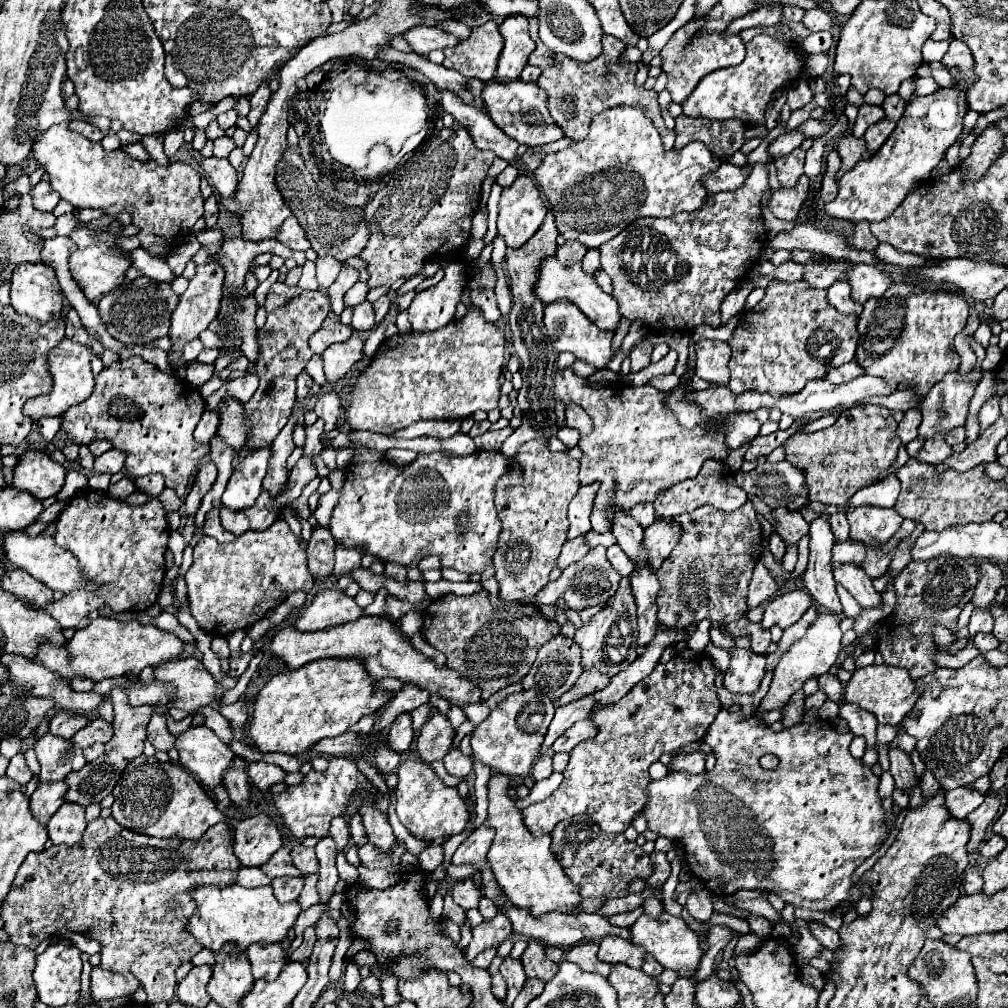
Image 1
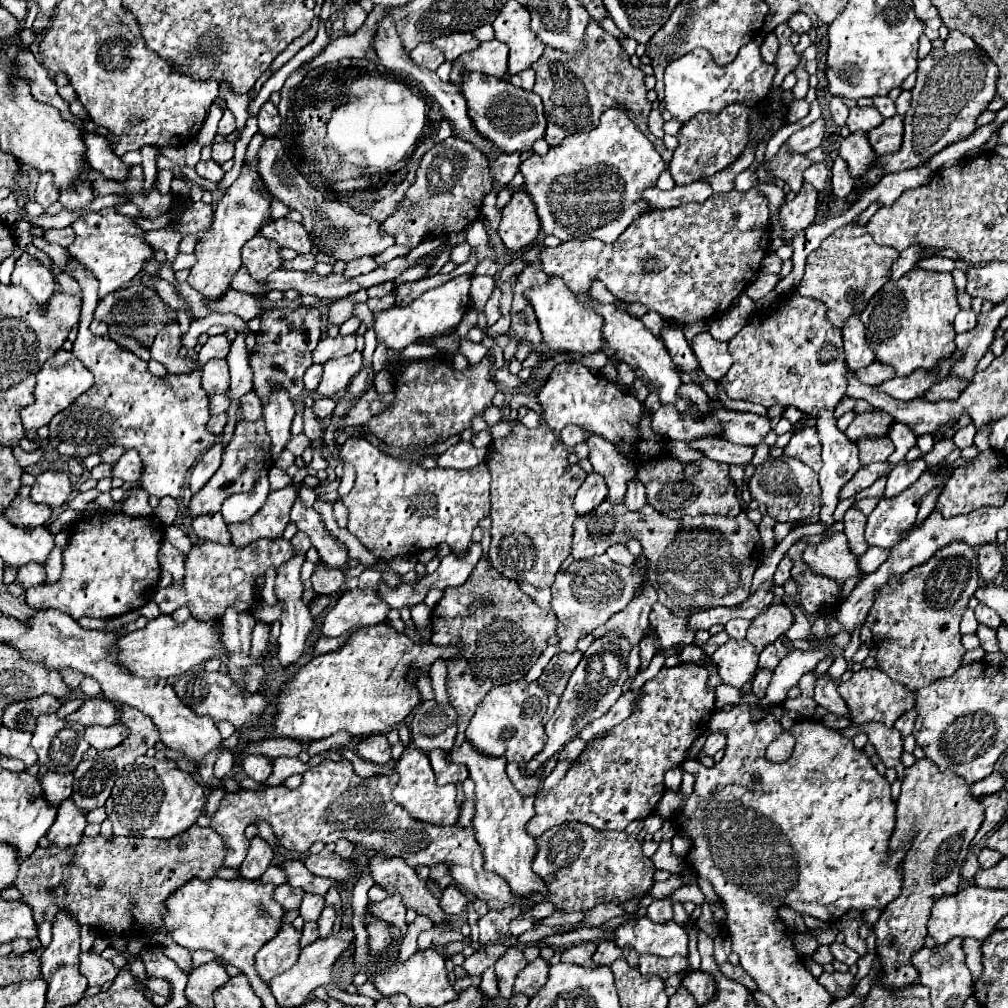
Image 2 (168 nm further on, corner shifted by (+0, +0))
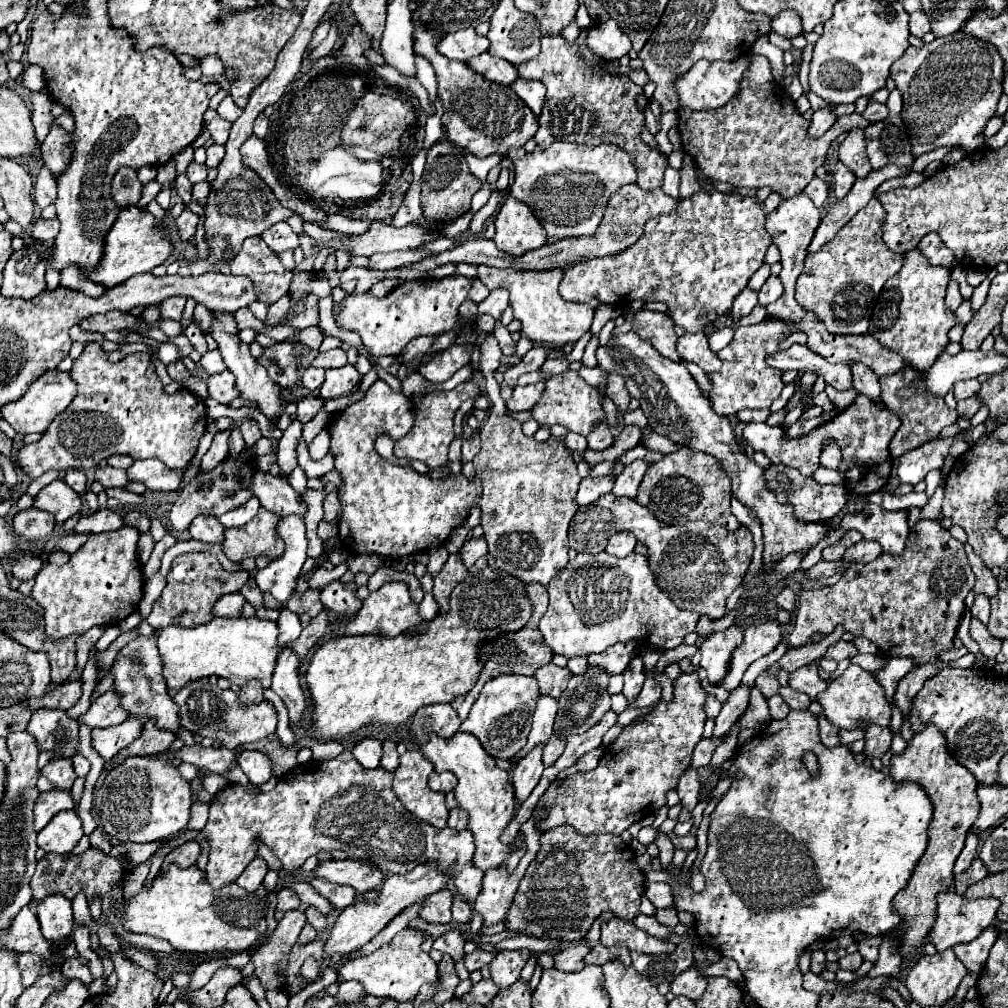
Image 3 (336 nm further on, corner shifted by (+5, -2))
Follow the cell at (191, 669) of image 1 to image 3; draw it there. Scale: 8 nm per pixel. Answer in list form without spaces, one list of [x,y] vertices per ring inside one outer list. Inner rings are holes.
[[[196,679],[188,683],[188,687],[182,687],[174,695],[174,701],[180,705],[180,717],[182,717],[184,729],[200,737],[222,741],[222,745],[226,747],[238,747],[242,743],[256,743],[276,733],[278,715],[270,701],[262,701],[258,705],[244,705],[238,701],[232,689],[224,691],[218,685],[204,683],[202,679]]]

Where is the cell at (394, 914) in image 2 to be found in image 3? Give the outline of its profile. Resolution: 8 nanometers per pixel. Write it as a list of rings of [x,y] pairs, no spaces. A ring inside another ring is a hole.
[[[404,929],[388,945],[382,945],[372,955],[346,957],[346,961],[338,965],[338,977],[340,977],[340,981],[356,979],[366,989],[366,993],[372,993],[382,999],[392,997],[398,1003],[414,1001],[414,997],[418,995],[418,989],[424,983],[430,983],[430,985],[438,983],[438,963],[420,949],[422,939],[424,937],[420,931]]]

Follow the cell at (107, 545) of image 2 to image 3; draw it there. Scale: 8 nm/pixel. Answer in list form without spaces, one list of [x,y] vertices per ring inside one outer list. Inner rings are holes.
[[[128,525],[116,531],[96,533],[70,555],[66,565],[58,567],[48,563],[42,567],[30,597],[44,609],[46,633],[50,639],[86,633],[94,625],[114,625],[136,611],[144,591],[142,565],[136,553],[138,539],[140,531]]]

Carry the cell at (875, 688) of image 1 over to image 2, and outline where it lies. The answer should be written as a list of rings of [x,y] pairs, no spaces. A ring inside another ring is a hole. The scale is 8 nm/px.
[[[861,669],[853,673],[853,677],[845,683],[839,683],[839,695],[847,703],[849,717],[857,725],[865,725],[871,721],[881,721],[887,727],[893,727],[893,723],[915,705],[915,693],[905,689],[905,685],[899,685],[897,681],[889,679],[881,669]]]

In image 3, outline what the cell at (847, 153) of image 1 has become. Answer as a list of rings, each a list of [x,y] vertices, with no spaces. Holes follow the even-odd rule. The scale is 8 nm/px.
[[[852,129],[848,133],[848,137],[840,143],[838,157],[846,167],[850,167],[854,171],[856,177],[866,177],[872,171],[868,155],[866,155],[866,147],[864,147],[864,131],[862,129]]]

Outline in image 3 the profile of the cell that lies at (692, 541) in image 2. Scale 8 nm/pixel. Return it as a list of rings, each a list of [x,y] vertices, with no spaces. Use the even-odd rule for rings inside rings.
[[[612,493],[602,495],[592,505],[578,507],[570,521],[570,547],[578,553],[600,553],[608,539],[620,531],[634,533],[634,537],[648,547],[648,563],[654,581],[662,593],[670,595],[678,609],[696,611],[712,619],[720,619],[726,613],[726,599],[742,583],[754,553],[752,533],[746,525],[728,531],[720,527],[720,523],[690,521],[686,531],[686,525],[666,525],[634,499],[616,497]]]

